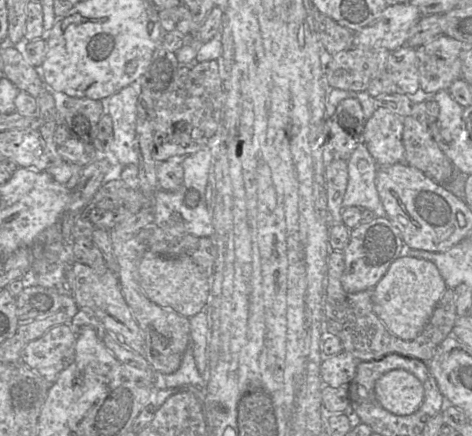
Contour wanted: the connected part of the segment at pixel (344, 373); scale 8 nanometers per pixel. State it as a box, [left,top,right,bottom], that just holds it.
[320,350,360,387]

